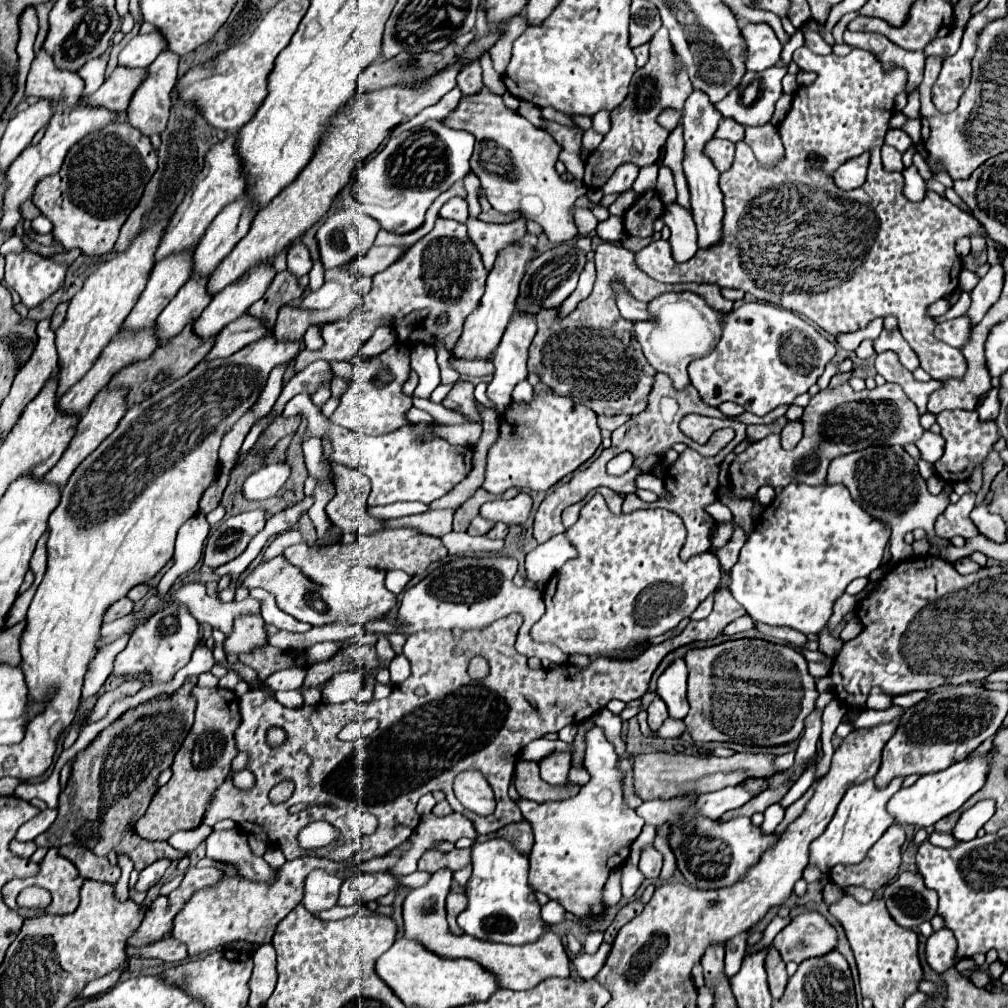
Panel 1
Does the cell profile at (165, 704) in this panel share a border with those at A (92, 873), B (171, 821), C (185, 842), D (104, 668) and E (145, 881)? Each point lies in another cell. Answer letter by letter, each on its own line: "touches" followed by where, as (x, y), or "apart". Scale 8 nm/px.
A: touches (85, 846)
B: touches (190, 728)
C: touches (171, 845)
D: apart
E: touches (155, 861)

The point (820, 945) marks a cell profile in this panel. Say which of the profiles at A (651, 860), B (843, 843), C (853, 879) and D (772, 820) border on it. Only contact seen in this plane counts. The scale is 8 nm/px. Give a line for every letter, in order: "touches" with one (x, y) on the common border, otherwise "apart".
A: apart
B: apart
C: apart
D: apart

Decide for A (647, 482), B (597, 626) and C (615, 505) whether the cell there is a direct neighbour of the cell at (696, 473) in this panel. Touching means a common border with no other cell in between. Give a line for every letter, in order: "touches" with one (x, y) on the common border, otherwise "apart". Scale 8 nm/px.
A: touches (663, 486)
B: touches (682, 523)
C: touches (622, 504)

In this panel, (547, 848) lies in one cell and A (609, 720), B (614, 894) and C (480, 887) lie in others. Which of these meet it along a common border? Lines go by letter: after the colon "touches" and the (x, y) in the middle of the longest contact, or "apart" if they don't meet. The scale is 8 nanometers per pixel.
A: touches (608, 739)
B: touches (606, 883)
C: touches (527, 874)

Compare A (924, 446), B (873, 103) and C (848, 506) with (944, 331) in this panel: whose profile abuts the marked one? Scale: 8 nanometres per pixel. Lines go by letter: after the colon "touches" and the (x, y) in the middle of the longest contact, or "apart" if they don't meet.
A: apart
B: touches (943, 341)
C: apart

